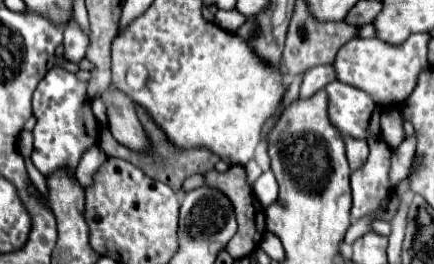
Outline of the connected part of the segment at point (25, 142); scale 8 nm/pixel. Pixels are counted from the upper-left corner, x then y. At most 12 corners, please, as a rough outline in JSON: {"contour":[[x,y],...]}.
{"contour":[[32,131],[19,135],[20,153],[24,158],[33,149]]}

